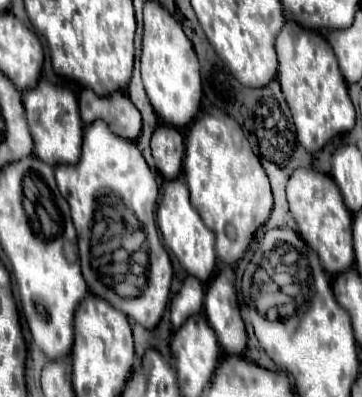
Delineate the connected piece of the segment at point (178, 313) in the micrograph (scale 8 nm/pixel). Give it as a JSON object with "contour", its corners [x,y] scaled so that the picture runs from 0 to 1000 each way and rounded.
{"contour":[[[517,695],[500,730],[472,756],[472,811],[483,831],[522,796],[539,796],[544,786],[555,786],[561,746],[566,746],[566,720],[539,695]]]}

